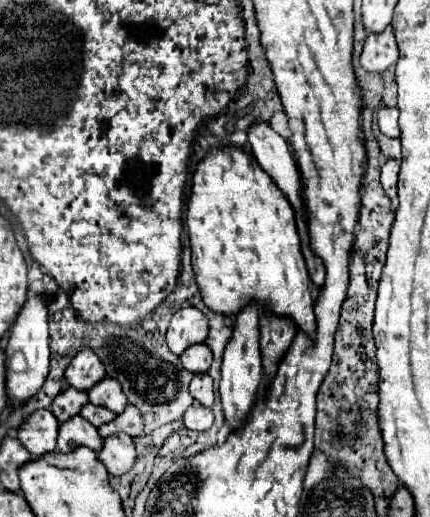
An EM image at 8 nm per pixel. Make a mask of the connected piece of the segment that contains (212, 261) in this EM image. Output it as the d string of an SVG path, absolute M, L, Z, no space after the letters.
M255 121L249 127L247 137L255 157L241 147L223 143L221 147L213 147L197 163L193 171L191 195L187 199L187 229L189 229L191 251L193 251L193 271L197 277L197 285L205 305L217 313L235 315L253 299L261 307L267 305L277 315L289 315L299 329L313 335L315 315L313 315L313 299L309 295L309 277L317 287L321 287L325 281L325 267L323 267L323 261L309 251L307 223L301 207L301 177L287 141L273 131L269 121Z

